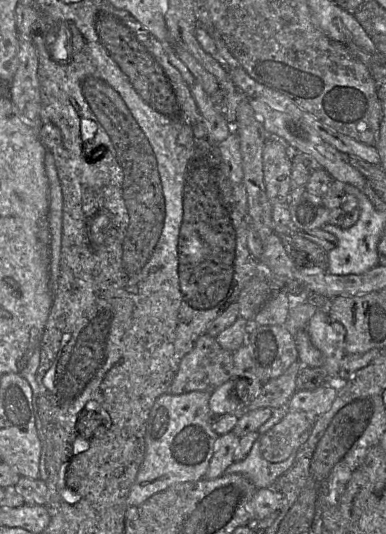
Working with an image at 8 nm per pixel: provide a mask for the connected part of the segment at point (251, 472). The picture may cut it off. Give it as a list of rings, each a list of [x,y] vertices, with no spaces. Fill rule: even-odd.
[[[305,432],[296,441],[288,459],[280,463],[271,463],[263,458],[260,451],[260,438],[258,438],[247,457],[243,461],[232,463],[226,473],[244,475],[257,489],[273,488],[276,480],[292,467],[300,446],[307,441],[309,434],[310,432]]]

